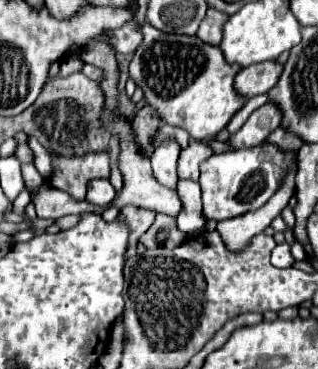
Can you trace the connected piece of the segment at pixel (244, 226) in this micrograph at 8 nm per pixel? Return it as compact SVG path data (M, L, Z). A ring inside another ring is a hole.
M290 173L284 179L282 187L274 193L274 199L270 199L266 207L260 207L258 211L248 211L238 219L226 219L226 223L218 223L218 231L222 239L226 239L226 245L232 251L242 249L254 235L262 233L276 215L282 213L292 195L294 195L294 173Z

